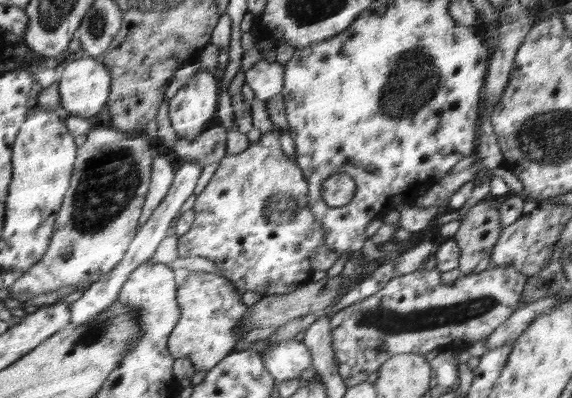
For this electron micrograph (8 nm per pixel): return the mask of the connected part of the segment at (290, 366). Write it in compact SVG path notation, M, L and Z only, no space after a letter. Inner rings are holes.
M296 340L277 343L262 353L263 362L277 382L300 380L300 374L312 365L313 354L304 343Z

